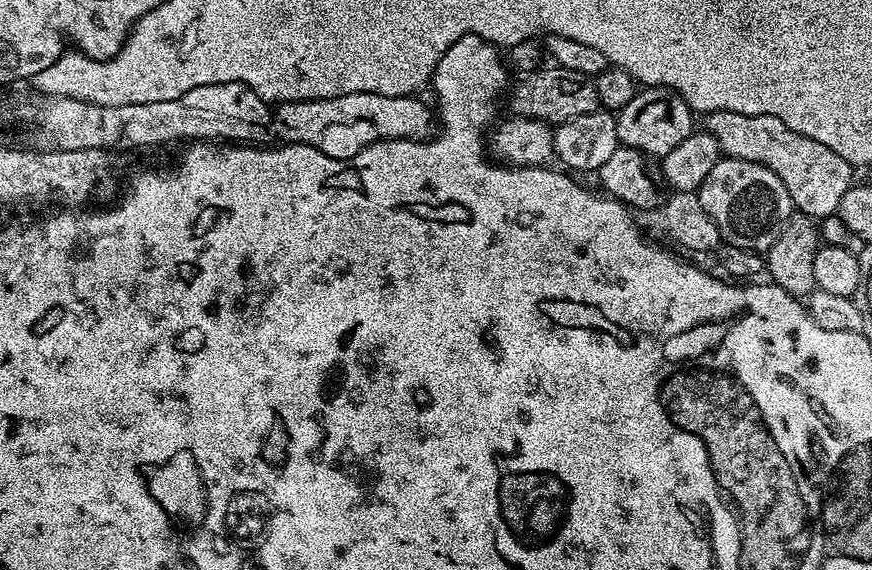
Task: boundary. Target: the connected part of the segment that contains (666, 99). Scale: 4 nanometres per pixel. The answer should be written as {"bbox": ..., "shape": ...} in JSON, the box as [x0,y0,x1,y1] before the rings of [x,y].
{"bbox":[616,87,694,158],"shape":[[[645,87],[637,91],[635,98],[626,102],[626,106],[616,116],[618,138],[625,148],[633,148],[644,153],[645,157],[663,158],[682,142],[682,138],[689,136],[694,130],[694,113],[688,103],[677,92],[670,88]]]}

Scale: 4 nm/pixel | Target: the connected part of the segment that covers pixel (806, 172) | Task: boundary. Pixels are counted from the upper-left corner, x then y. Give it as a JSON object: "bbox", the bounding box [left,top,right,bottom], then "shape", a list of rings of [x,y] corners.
{"bbox":[706,112,854,218],"shape":[[[733,112],[707,113],[706,130],[714,138],[718,138],[721,153],[729,160],[745,160],[764,164],[790,190],[792,207],[801,216],[823,218],[835,216],[840,211],[842,196],[846,190],[854,187],[852,180],[853,165],[842,158],[842,154],[834,154],[830,146],[822,146],[822,142],[814,142],[814,138],[806,138],[806,134],[798,134],[782,122],[782,118],[774,118],[766,114],[751,116],[750,114],[734,114]]]}

